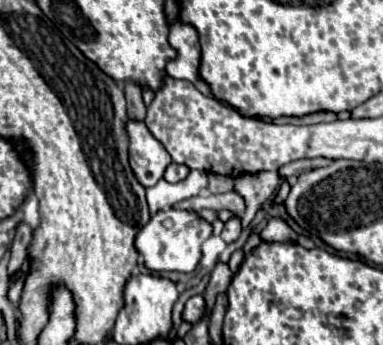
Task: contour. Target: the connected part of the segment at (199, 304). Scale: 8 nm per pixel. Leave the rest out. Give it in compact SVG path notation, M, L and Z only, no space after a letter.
M201 294L191 296L191 298L185 302L185 308L183 308L183 320L189 322L189 324L195 324L195 322L201 320L203 310L205 310L205 300L203 300L203 296L201 296Z

